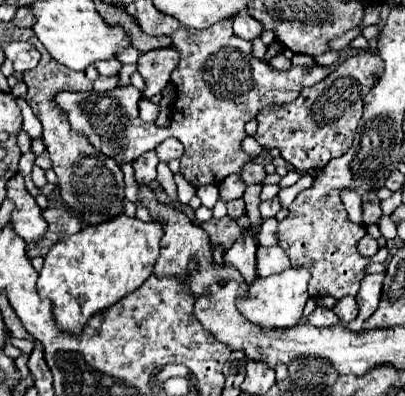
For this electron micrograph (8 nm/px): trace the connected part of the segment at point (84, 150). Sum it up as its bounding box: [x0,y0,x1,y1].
[23,47,123,223]

